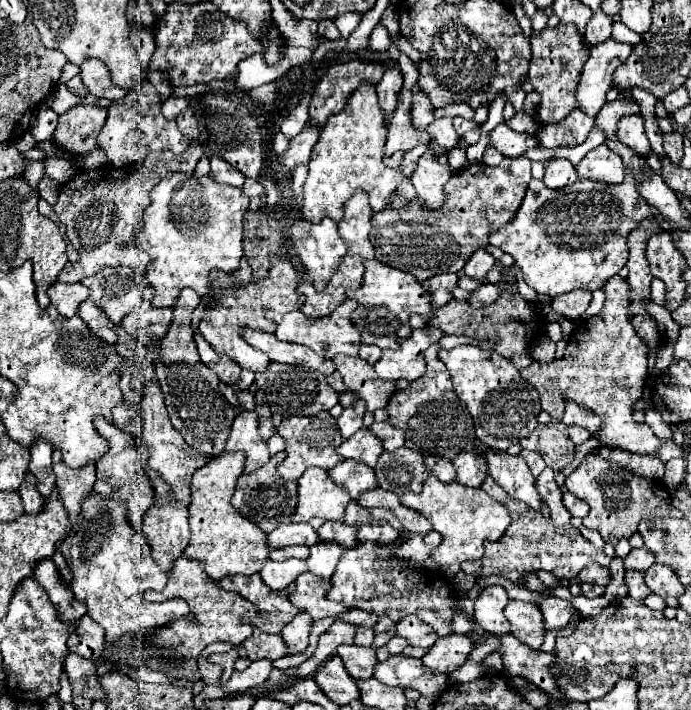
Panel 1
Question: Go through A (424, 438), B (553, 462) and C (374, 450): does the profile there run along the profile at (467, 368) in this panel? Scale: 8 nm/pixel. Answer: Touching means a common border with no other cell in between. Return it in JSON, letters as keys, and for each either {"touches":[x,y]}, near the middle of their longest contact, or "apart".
{"A":{"touches":[461,400]},"B":{"touches":[529,433]},"C":"apart"}

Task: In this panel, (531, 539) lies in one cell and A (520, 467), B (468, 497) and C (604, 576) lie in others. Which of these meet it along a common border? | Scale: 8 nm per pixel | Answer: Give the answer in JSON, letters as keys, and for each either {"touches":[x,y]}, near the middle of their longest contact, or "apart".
{"A":{"touches":[526,504]},"B":{"touches":[500,538]},"C":{"touches":[589,563]}}

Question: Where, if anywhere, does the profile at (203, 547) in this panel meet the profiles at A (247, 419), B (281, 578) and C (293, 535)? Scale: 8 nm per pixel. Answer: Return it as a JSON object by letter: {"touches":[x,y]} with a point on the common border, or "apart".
{"A":{"touches":[241,452]},"B":{"touches":[263,565]},"C":{"touches":[267,543]}}

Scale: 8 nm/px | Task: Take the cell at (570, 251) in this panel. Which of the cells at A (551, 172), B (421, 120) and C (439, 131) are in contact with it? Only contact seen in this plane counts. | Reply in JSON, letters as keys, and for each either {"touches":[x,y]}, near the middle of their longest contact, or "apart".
{"A":{"touches":[557,188]},"B":"apart","C":"apart"}

